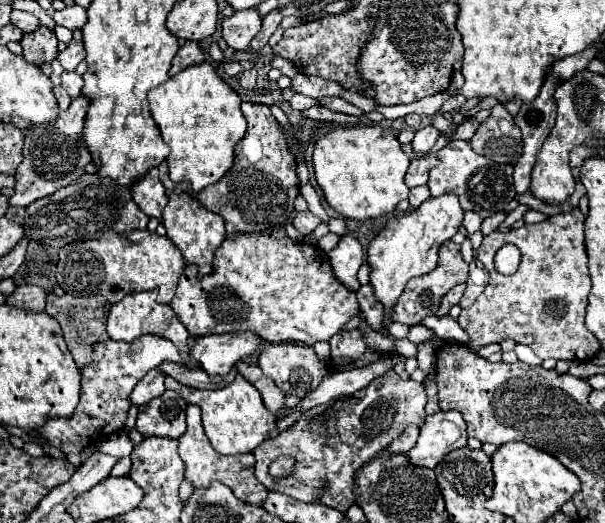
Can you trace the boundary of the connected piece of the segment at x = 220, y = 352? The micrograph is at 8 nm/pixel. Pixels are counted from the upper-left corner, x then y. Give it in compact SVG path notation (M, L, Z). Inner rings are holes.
M253 332L211 334L190 339L190 355L209 374L227 376L233 364L261 346L261 338Z

